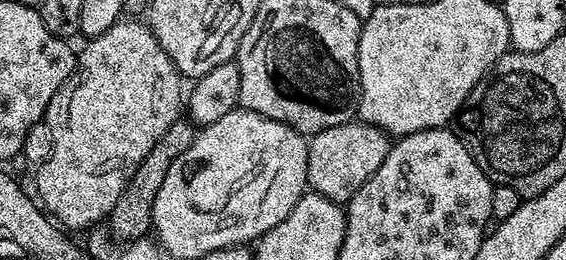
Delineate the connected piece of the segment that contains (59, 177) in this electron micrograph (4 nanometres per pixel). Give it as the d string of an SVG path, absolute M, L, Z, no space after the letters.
M121 19L102 35L91 38L84 50L79 50L76 69L68 82L50 99L44 113L43 124L52 132L52 154L36 173L36 193L39 204L65 230L88 229L105 220L114 203L126 191L130 175L138 171L138 163L150 155L150 147L166 135L168 128L182 113L180 72L174 67L170 55L162 51L162 43L153 35L143 20Z

